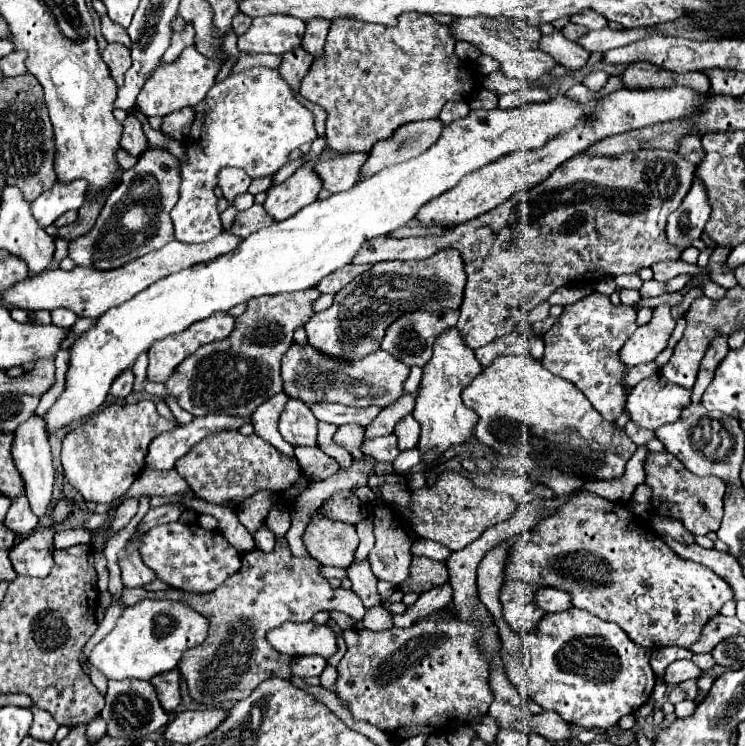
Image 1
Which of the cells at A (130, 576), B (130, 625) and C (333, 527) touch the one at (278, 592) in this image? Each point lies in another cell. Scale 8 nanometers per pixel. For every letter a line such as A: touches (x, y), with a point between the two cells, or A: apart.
A: touches (134, 587)
B: touches (190, 608)
C: touches (316, 560)

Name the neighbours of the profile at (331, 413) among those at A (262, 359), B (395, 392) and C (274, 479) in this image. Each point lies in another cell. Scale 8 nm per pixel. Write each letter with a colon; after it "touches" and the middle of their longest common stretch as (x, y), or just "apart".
A: apart
B: touches (346, 404)
C: apart

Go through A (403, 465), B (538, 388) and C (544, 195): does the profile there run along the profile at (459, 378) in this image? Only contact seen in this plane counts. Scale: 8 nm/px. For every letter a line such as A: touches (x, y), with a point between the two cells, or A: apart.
A: touches (422, 452)
B: touches (468, 405)
C: touches (463, 338)

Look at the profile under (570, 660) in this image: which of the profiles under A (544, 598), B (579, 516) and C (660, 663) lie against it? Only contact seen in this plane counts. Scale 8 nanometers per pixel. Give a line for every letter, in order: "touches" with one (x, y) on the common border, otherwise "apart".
A: touches (559, 610)
B: touches (612, 622)
C: touches (650, 664)

